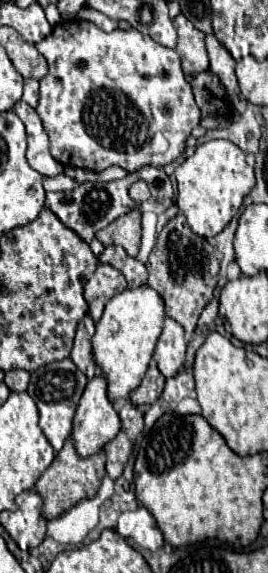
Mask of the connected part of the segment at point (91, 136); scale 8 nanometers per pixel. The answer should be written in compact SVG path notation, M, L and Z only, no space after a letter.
M83 19L55 25L49 37L35 47L49 65L47 75L41 79L37 113L49 135L51 155L59 163L93 171L117 165L127 173L135 173L147 165L169 165L183 155L187 137L191 135L191 129L199 125L201 115L175 49L155 43L149 35L143 35L137 29L115 29L105 33L91 21Z

